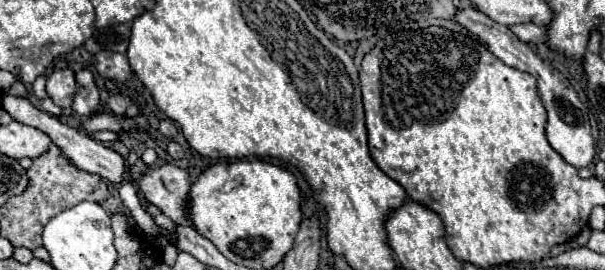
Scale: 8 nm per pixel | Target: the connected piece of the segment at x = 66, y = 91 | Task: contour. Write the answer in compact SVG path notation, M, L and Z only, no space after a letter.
M57 69L47 77L47 93L59 107L69 107L75 93L75 73L71 69Z

